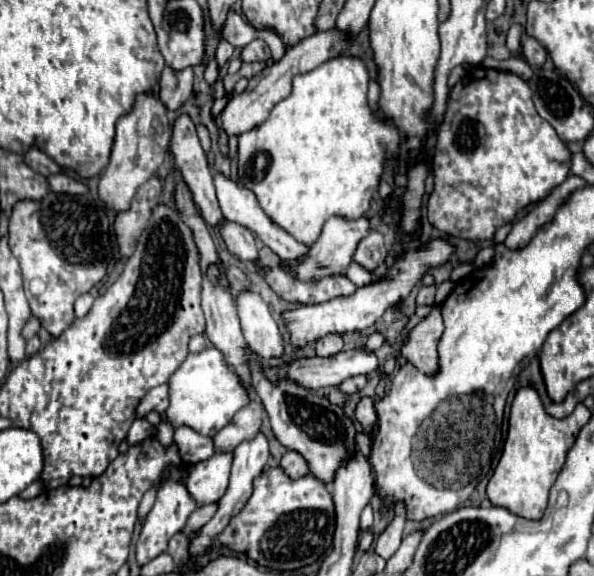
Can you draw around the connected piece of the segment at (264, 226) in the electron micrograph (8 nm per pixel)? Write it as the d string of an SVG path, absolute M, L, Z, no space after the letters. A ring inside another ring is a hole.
M220 172L214 174L214 186L216 186L216 196L218 196L218 202L220 202L220 206L222 206L222 214L226 216L226 220L236 222L236 224L242 224L242 226L246 226L248 230L252 230L252 232L254 232L272 252L276 252L286 264L290 264L290 266L294 268L294 266L298 266L298 262L310 252L310 246L308 246L308 244L298 242L298 240L292 238L284 228L280 228L278 224L274 224L270 216L266 216L266 212L264 212L264 210L260 208L260 204L258 204L256 194L254 194L250 188L246 188L246 186L240 184L240 182L230 180L228 176L224 176L224 174L220 174Z

